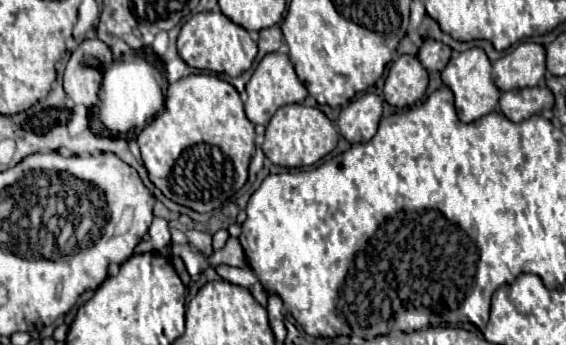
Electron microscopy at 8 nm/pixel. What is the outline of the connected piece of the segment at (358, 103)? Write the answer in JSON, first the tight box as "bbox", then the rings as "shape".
{"bbox":[337,94,383,142],"shape":[[[361,94],[357,100],[349,102],[337,120],[339,132],[349,142],[367,142],[375,136],[379,118],[383,110],[383,98],[377,94]]]}

